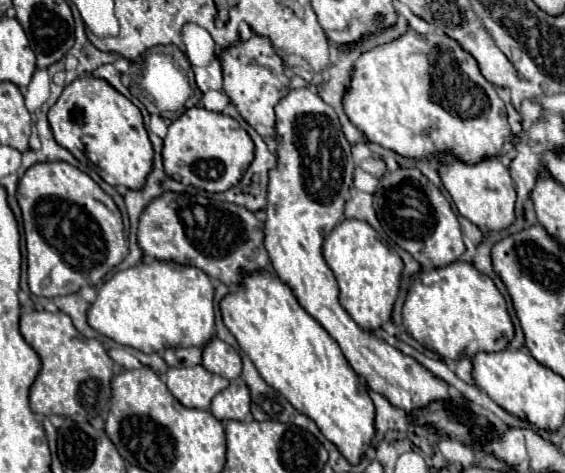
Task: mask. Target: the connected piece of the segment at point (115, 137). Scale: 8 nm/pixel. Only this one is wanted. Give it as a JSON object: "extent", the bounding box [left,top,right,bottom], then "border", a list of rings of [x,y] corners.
{"extent":[48,74,152,188],"border":[[[88,74],[68,84],[56,104],[48,110],[48,122],[56,142],[62,148],[68,148],[76,158],[80,158],[80,152],[86,154],[98,168],[102,180],[110,186],[140,188],[148,178],[148,172],[152,172],[152,144],[140,110],[100,78]]]}

